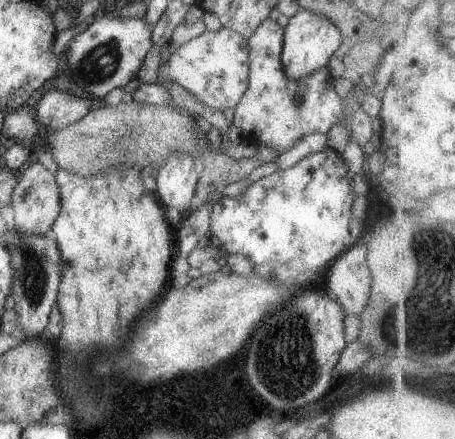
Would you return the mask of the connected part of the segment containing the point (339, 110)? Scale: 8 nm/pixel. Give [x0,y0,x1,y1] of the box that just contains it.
[232,18,346,155]

